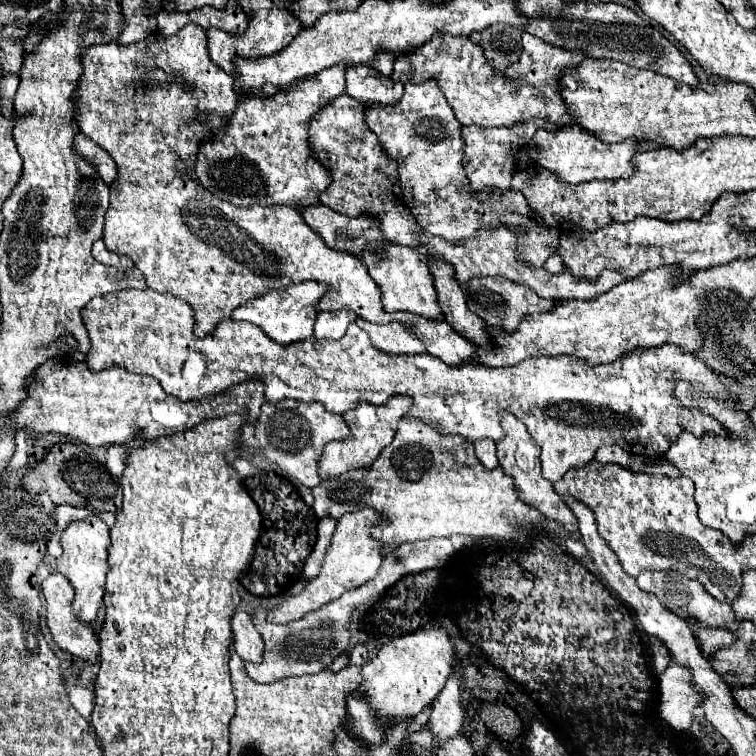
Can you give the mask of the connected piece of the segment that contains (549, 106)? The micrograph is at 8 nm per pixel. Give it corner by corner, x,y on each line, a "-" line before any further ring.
435,33
435,37
415,49
415,53
399,57
399,61
395,61
391,79
399,83
425,83
429,79
435,79
447,97
447,103
453,107
455,119
461,125
513,127
531,117
543,117
559,125
567,125
567,121
571,121
571,115
559,97
555,77
559,77
559,69
567,69
567,65
579,65
583,59
583,53
571,53
547,45
531,33
523,33
521,59
499,73
487,63
483,47
479,43
473,43
467,35

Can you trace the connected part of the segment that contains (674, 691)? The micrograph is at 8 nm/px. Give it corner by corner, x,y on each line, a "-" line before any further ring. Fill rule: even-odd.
671,663
659,675
659,705
657,715
677,733
687,733
693,723
693,709
699,707
699,697
687,681
687,671

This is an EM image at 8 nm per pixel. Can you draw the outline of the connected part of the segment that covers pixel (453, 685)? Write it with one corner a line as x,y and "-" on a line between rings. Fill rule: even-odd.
457,673
451,675
441,693
431,701
431,717
427,725
439,741
455,737
463,727
465,709
461,705
461,685
461,677

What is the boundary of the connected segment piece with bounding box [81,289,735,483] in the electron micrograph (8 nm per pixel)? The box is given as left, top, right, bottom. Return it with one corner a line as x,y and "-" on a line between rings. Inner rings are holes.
123,289
93,297
93,301
83,307
81,315
91,339
91,349
85,359
91,369
107,369
111,365
119,365
133,373
151,375
163,385
167,393
179,397
181,401
219,395
227,387
243,383
251,377
261,377
267,387
265,397
271,403
287,397
307,403
317,401
325,405
327,411
339,415
349,409
355,409
357,403
383,405
393,395
409,395
413,399
413,407
409,409
411,417
421,419
441,435
461,435
469,443
481,439
491,439
495,443
501,441
505,437
505,431
501,427
501,413
509,411
525,423
529,435
539,443
543,477
551,483
557,483
569,469
587,465
601,445
619,445
627,453
637,455
657,455
665,453
675,443
675,437
679,437
679,433
683,431
689,431
697,437
707,431
723,433
723,427
713,417
707,417
703,413
691,413
689,409
679,409
679,405
675,405
675,381
683,377
687,377
687,381
699,383
699,389
703,389
703,393
715,393
715,397
719,397
721,401
735,403
735,397
719,383
719,377
705,361
695,355
679,353
679,347
671,343
659,345
655,349
639,349
629,353
627,357
621,357
619,361
595,367
583,365
583,361
571,361
571,357
535,357
511,369
487,369
479,365
467,365
467,371
457,371
455,367
443,363
429,353
383,353
355,323
349,325
345,337
339,341
309,337
307,341
281,347
253,323
223,319
211,333
201,339
193,335
193,309
183,299
169,293
163,295
153,289

